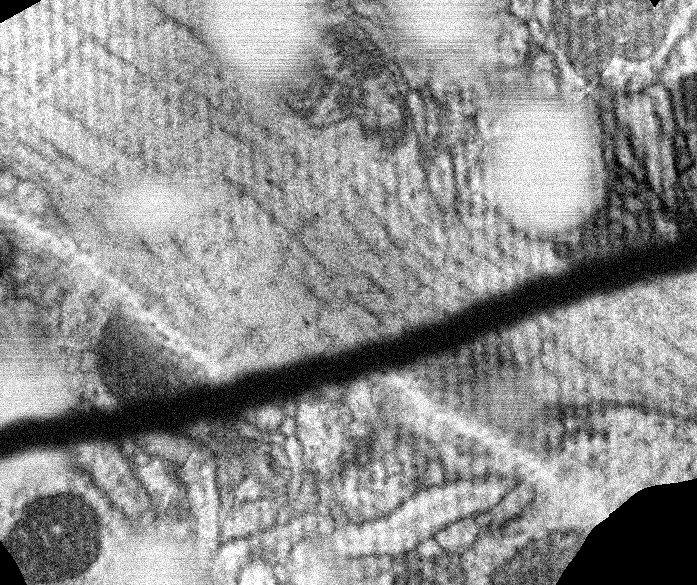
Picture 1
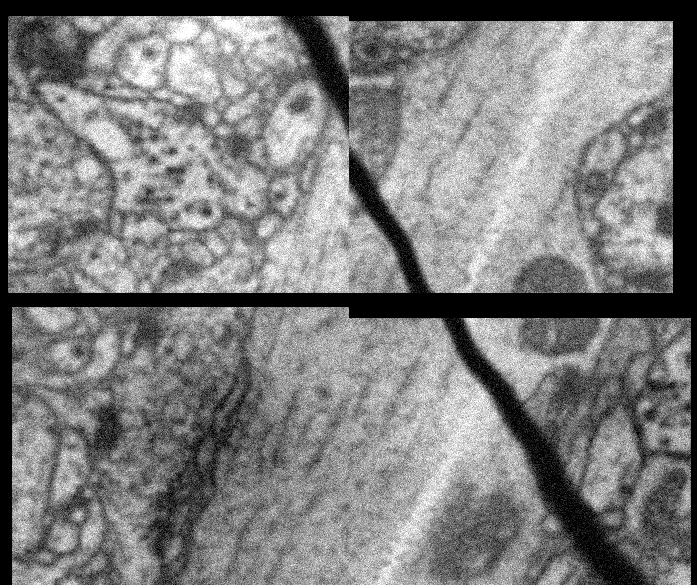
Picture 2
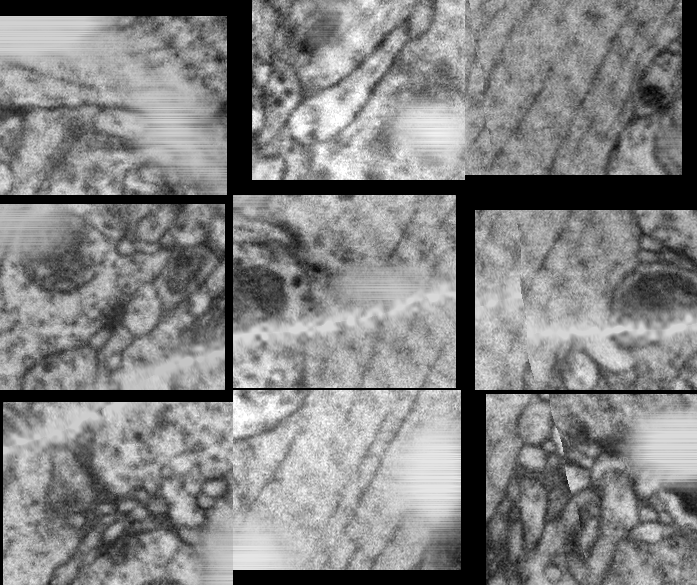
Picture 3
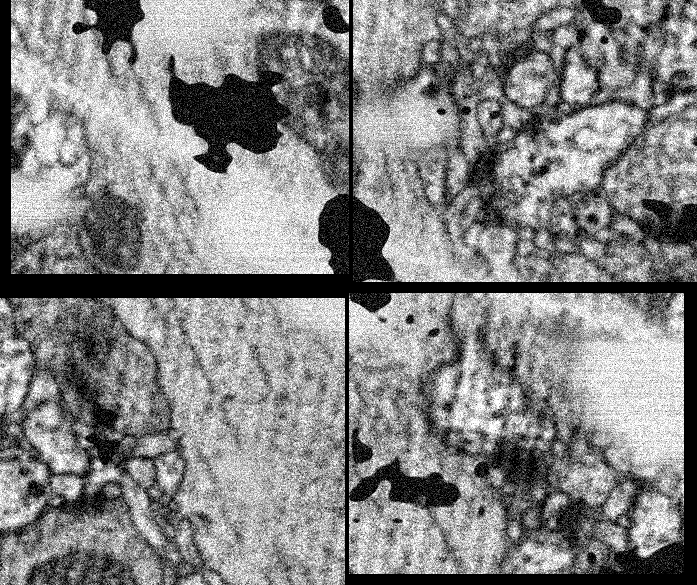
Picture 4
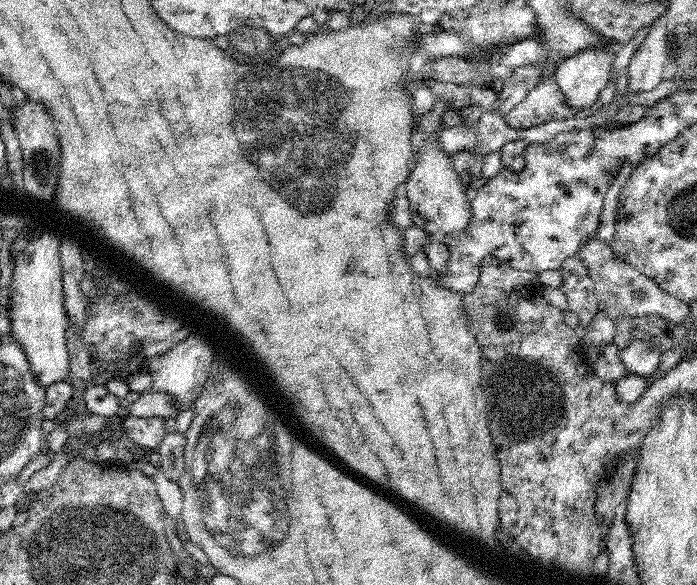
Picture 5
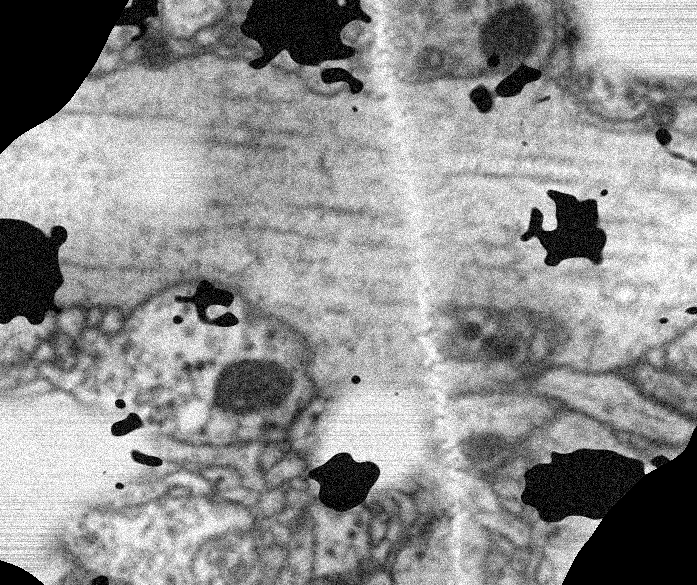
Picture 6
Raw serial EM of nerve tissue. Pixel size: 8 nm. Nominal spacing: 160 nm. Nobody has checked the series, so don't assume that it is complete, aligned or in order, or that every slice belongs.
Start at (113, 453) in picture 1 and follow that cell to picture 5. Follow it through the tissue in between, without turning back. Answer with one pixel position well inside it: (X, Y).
(685, 505)

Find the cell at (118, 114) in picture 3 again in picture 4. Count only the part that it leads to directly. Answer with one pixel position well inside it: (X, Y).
(580, 84)

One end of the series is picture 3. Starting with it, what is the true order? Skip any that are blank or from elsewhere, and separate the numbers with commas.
3, 6, 4, 2, 5, 1

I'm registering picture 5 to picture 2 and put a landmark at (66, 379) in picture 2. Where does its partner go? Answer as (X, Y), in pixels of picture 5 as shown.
(645, 421)

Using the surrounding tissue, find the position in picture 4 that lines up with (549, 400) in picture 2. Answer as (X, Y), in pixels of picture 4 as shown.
(109, 341)

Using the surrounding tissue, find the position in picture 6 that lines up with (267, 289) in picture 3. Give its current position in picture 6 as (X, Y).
(293, 363)

